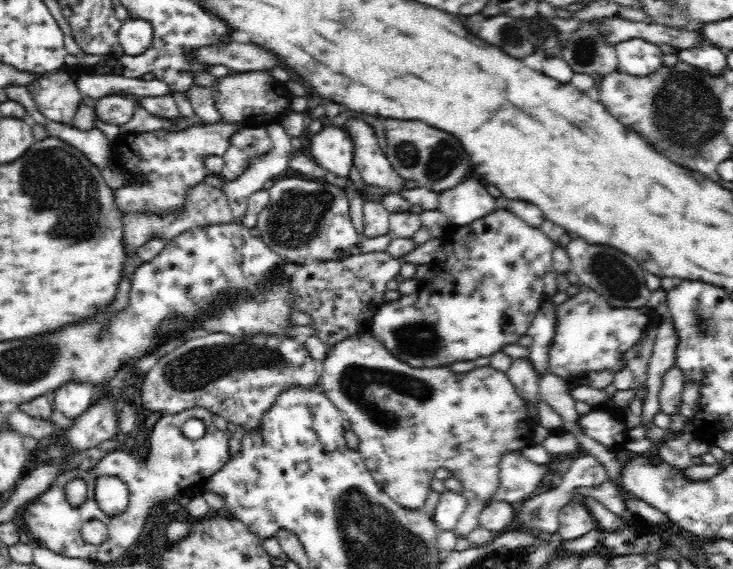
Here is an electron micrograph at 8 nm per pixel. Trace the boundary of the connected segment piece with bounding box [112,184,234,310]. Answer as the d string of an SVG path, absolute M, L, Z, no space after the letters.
M198 184L194 186L190 192L188 192L188 200L186 200L186 208L180 210L180 212L170 212L166 216L158 216L158 214L126 214L124 216L124 228L122 228L122 248L124 252L132 252L132 254L126 254L124 258L124 264L122 264L122 272L120 272L120 280L118 280L118 288L116 288L116 300L112 302L112 306L116 310L124 308L126 300L128 300L128 288L130 288L130 274L136 272L136 262L134 258L134 252L138 246L144 246L148 240L152 238L164 238L164 240L172 240L176 238L178 234L186 232L188 228L196 228L196 226L206 226L206 224L232 224L234 222L234 214L232 214L232 208L230 208L230 202L228 202L228 196L218 190L218 188L212 188L208 184Z

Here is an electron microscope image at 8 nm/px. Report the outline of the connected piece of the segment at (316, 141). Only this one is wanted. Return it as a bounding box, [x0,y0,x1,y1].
[308,128,354,178]

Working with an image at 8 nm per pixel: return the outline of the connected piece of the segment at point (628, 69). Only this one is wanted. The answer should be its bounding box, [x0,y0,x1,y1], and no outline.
[616,38,664,78]

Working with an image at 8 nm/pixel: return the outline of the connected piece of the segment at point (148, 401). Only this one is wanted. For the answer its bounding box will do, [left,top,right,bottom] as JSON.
[142,334,320,432]

